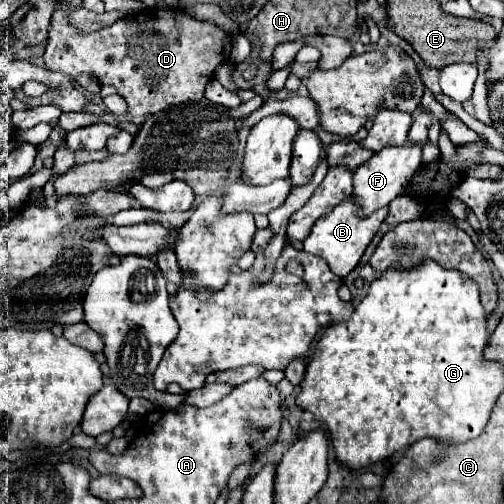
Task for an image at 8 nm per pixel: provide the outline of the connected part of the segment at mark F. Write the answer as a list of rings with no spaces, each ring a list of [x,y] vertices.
[[[405,142],[401,146],[387,146],[387,148],[381,148],[379,152],[375,152],[371,160],[367,160],[365,164],[361,164],[355,170],[353,198],[363,204],[365,214],[371,214],[371,212],[387,206],[393,198],[397,198],[403,192],[405,184],[409,184],[411,176],[415,176],[415,172],[421,168],[421,152],[423,152],[423,144]]]

